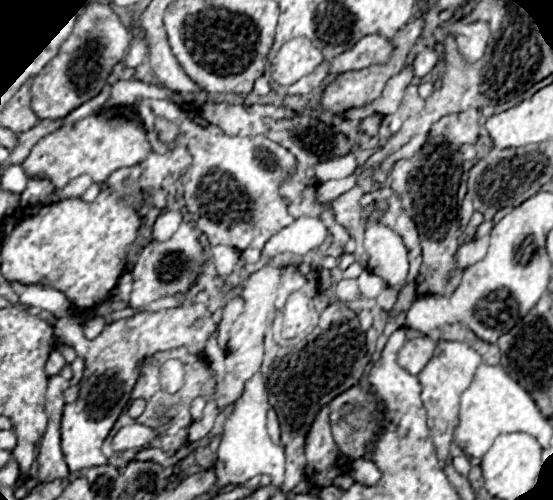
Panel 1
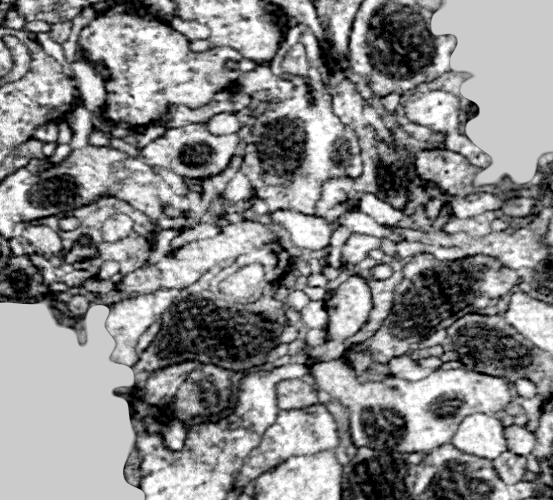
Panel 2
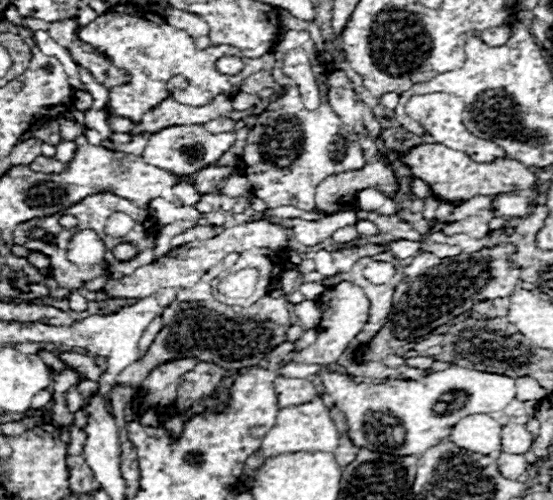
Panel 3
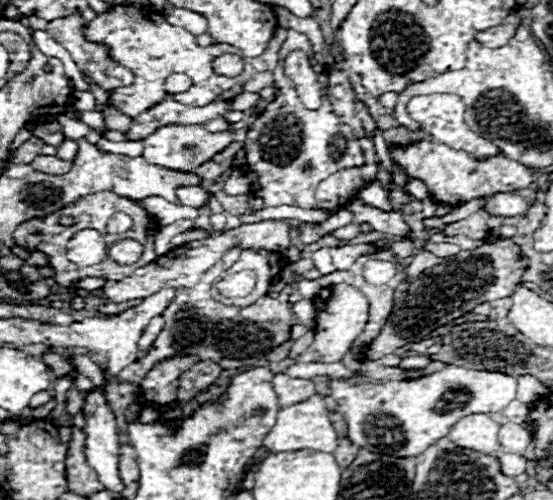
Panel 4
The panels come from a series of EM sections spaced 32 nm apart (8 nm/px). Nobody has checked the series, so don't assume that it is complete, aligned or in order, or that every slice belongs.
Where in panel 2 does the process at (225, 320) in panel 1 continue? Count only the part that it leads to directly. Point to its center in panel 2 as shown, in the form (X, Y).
(202, 231)

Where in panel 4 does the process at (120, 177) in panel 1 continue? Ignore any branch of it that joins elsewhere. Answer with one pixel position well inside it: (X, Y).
(140, 39)

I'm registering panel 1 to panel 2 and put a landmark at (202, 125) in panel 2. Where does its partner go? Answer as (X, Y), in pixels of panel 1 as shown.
(152, 243)

